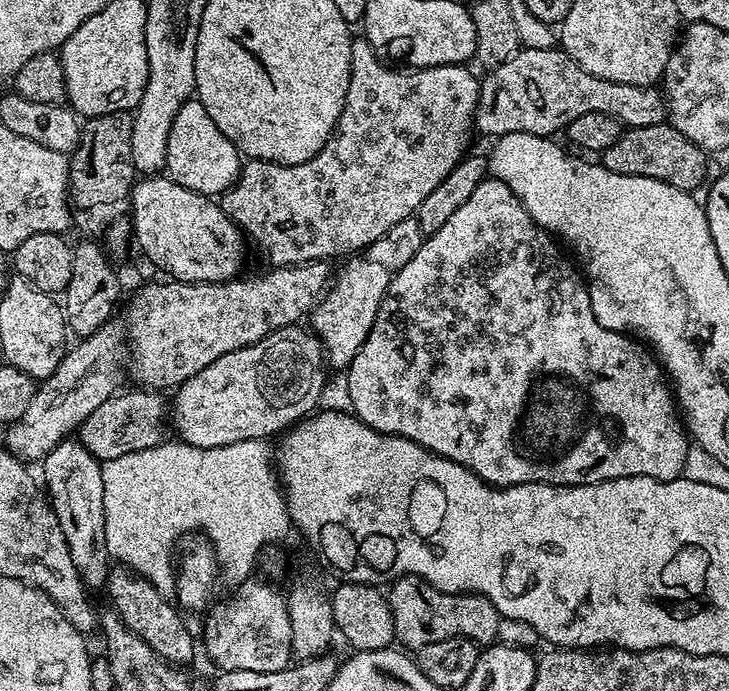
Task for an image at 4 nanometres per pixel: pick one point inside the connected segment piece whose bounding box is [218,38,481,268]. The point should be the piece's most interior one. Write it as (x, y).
(400, 133)

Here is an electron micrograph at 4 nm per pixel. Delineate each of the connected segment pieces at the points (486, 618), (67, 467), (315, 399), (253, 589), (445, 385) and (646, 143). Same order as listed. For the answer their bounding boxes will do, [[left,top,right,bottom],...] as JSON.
[[387,576,502,650],[42,438,110,590],[170,326,326,448],[202,578,293,672],[346,178,690,488],[602,124,708,193]]

